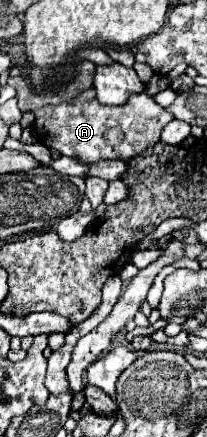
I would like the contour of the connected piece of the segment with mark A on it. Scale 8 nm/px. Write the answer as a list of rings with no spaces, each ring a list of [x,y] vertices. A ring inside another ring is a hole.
[[[89,88],[75,96],[67,104],[43,106],[33,110],[35,114],[35,132],[39,142],[47,148],[59,150],[65,156],[79,156],[83,162],[93,164],[105,158],[131,160],[139,152],[155,146],[159,142],[161,130],[173,120],[163,106],[155,104],[149,94],[137,94],[127,100],[123,106],[103,106],[95,98],[95,90]]]

